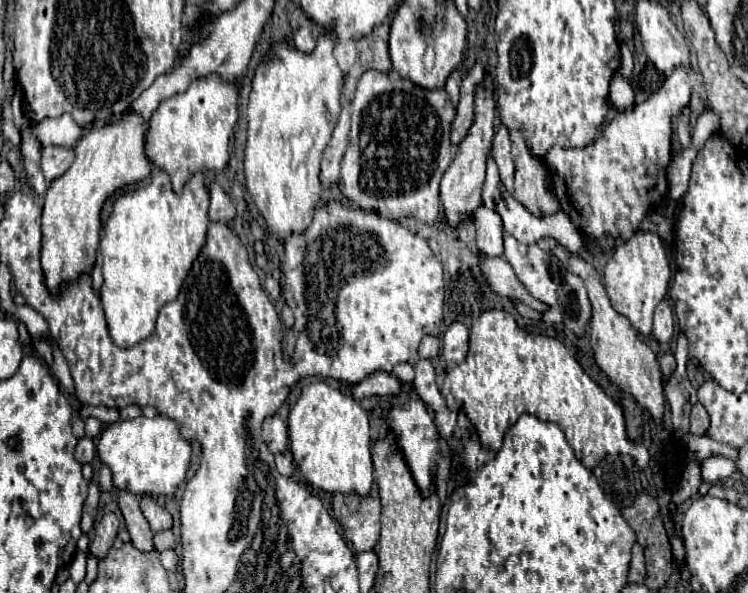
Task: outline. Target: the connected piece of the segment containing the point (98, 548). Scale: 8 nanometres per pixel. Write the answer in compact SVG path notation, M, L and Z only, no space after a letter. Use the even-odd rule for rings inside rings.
M108 512L102 516L102 520L94 528L94 536L90 542L90 554L96 558L104 558L112 542L116 540L116 534L118 534L118 518L116 514Z

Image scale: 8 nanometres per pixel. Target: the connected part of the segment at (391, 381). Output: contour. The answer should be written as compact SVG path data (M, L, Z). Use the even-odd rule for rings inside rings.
M374 372L358 384L350 384L350 392L356 400L368 396L398 396L402 392L402 380L390 372Z

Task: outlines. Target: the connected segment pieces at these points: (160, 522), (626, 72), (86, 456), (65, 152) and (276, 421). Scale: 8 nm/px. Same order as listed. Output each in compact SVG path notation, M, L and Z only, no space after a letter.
M142 496L140 510L142 510L144 518L148 520L152 532L160 532L160 530L166 530L172 526L172 516L166 512L166 508L158 506L156 500L152 500L150 496Z
M626 44L620 45L620 68L618 68L618 74L622 76L622 78L630 78L630 74L633 73L634 68L634 58L632 52L630 52L630 48L626 46Z
M84 436L84 438L80 438L78 440L78 446L76 446L76 460L80 462L80 464L86 464L86 462L92 462L94 460L94 456L96 456L96 446L94 446L94 442L92 442L92 438L88 438L88 436Z
M46 146L42 148L42 170L46 182L56 180L62 176L74 160L74 150L72 148L60 148L60 146Z
M276 414L268 416L262 424L262 438L274 454L284 452L288 446L288 428Z

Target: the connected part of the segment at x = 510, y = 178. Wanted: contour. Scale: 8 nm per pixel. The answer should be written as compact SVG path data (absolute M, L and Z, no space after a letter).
M500 126L500 130L494 134L492 142L492 156L500 168L500 178L502 184L510 194L514 194L514 162L510 156L510 140L508 140L508 130Z

